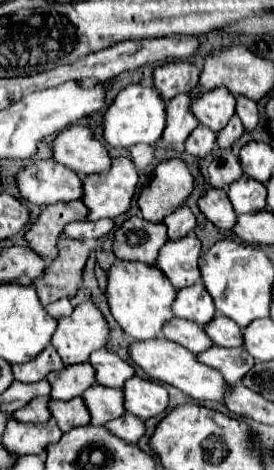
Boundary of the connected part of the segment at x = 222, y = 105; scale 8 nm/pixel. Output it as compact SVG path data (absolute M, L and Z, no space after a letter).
M224 87L212 91L192 91L192 113L196 119L210 127L212 131L220 131L228 125L230 117L236 113L236 97Z

